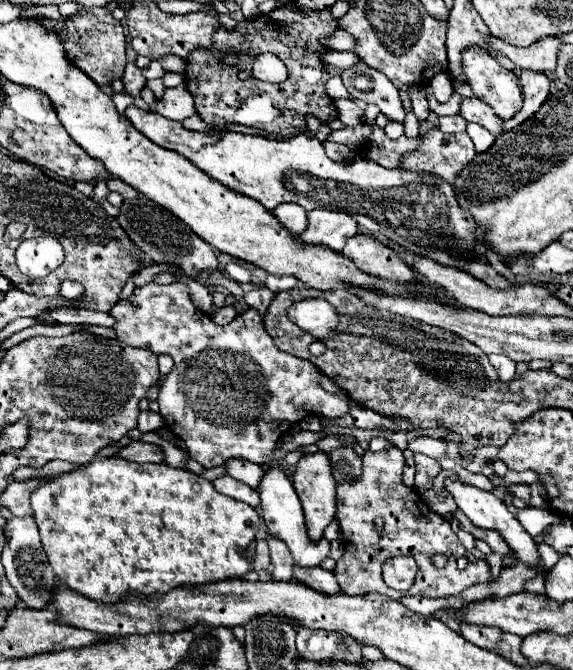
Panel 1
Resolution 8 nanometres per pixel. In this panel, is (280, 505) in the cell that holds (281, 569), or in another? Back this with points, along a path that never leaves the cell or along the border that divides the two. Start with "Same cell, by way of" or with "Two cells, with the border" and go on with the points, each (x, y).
Two cells, with the border (268, 535), (276, 537), (278, 540), (284, 541), (284, 544), (288, 547), (288, 550), (290, 551), (292, 558), (294, 559), (295, 565)

